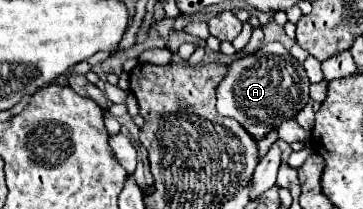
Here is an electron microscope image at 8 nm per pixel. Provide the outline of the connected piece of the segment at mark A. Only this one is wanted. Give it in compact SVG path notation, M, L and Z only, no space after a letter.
M267 43L257 53L227 65L227 75L217 87L217 111L237 119L255 141L261 141L283 121L297 117L311 99L309 85L305 67L281 43Z

